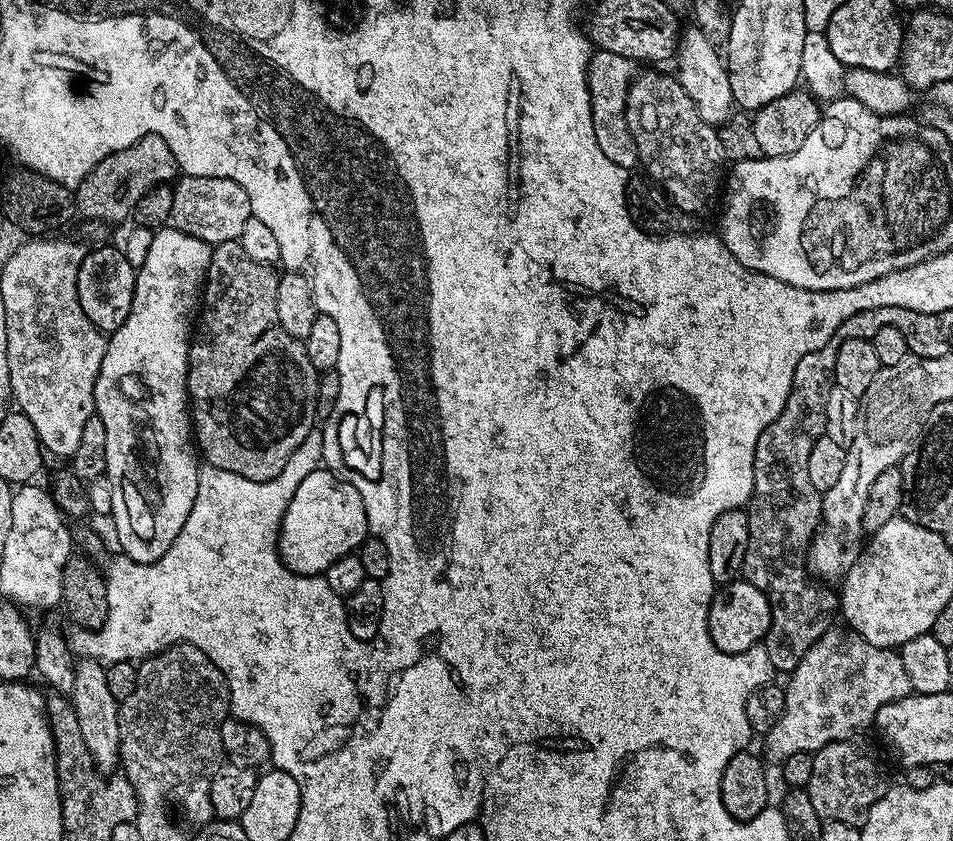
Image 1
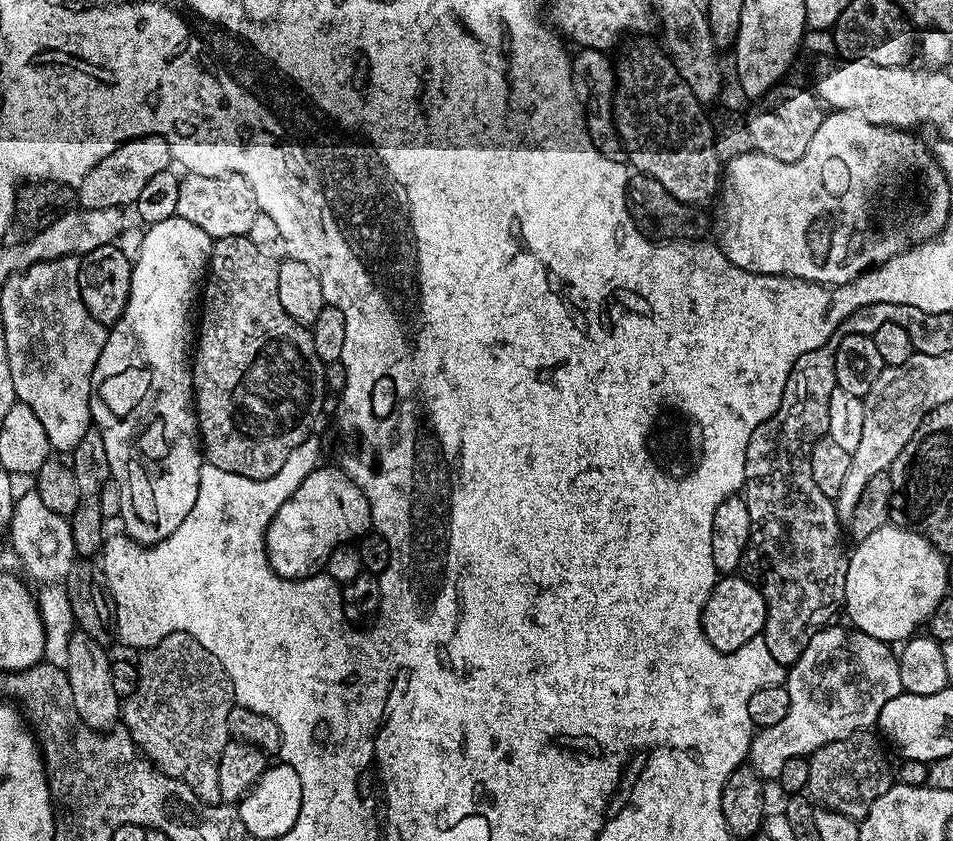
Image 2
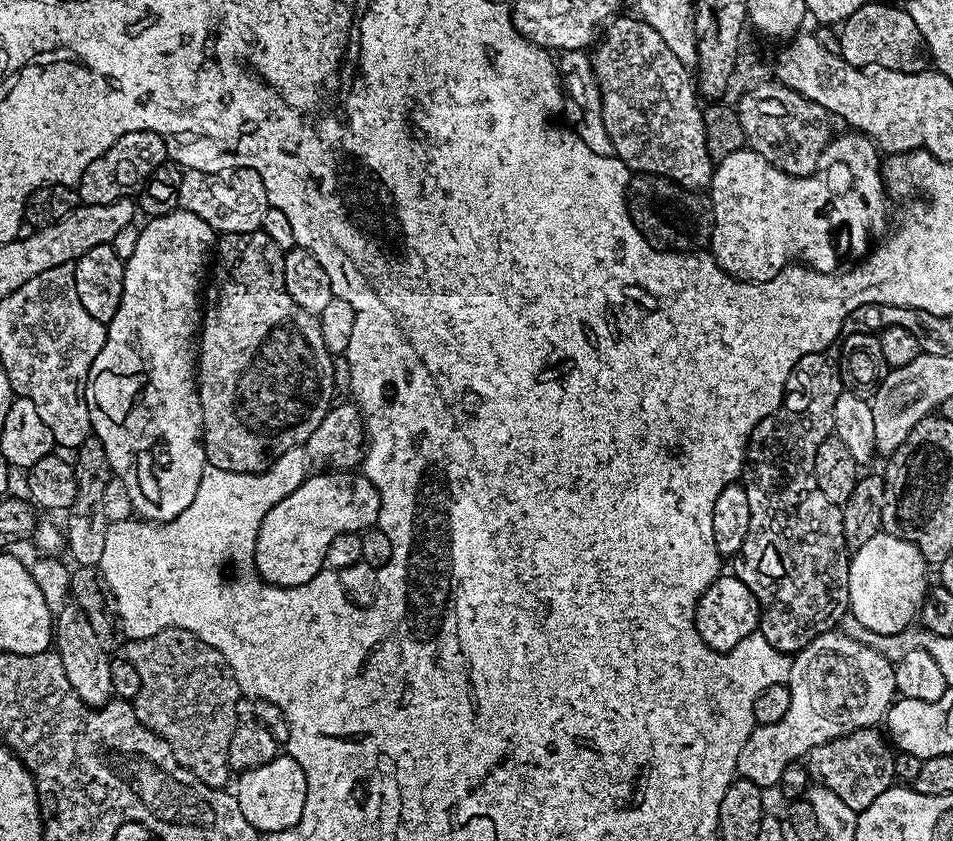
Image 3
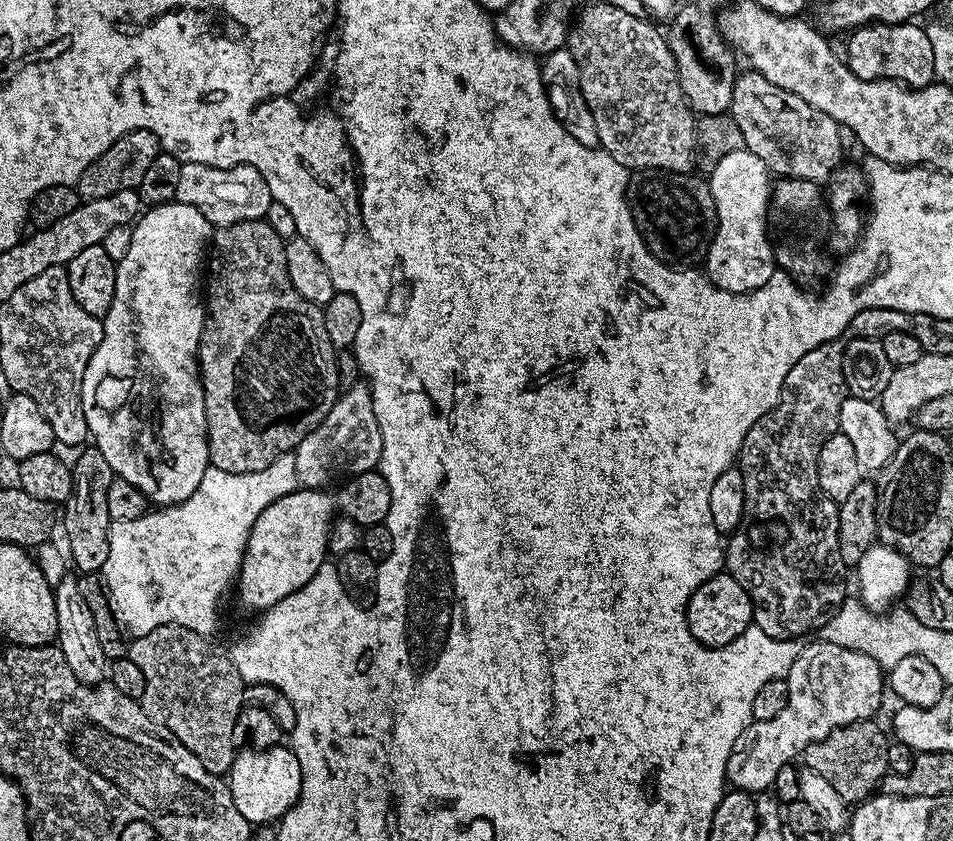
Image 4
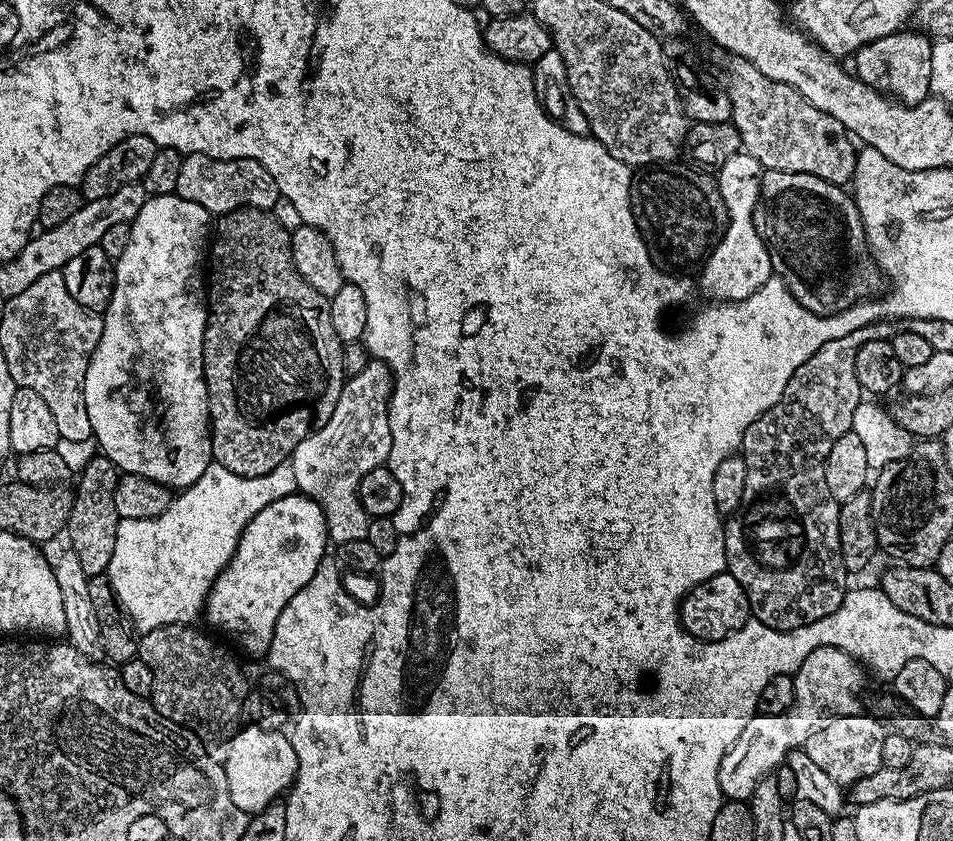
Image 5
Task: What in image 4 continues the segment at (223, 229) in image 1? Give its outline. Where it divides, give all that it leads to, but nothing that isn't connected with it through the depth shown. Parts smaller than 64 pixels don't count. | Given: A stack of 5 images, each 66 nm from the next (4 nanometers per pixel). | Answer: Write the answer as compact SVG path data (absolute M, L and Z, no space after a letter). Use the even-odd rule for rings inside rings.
M198 162L181 163L176 200L194 206L194 210L202 210L214 226L263 220L274 202L266 178L254 166L239 164L233 168L215 168Z

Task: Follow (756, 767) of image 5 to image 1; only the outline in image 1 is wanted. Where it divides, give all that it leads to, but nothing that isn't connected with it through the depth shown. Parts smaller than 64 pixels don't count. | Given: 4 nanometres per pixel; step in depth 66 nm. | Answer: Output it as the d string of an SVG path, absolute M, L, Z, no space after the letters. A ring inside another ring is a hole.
M844 626L824 632L806 650L802 662L787 680L782 718L763 737L765 750L776 762L790 758L790 754L814 754L830 742L847 740L859 733L859 728L871 725L882 706L913 695L899 651L874 646Z

